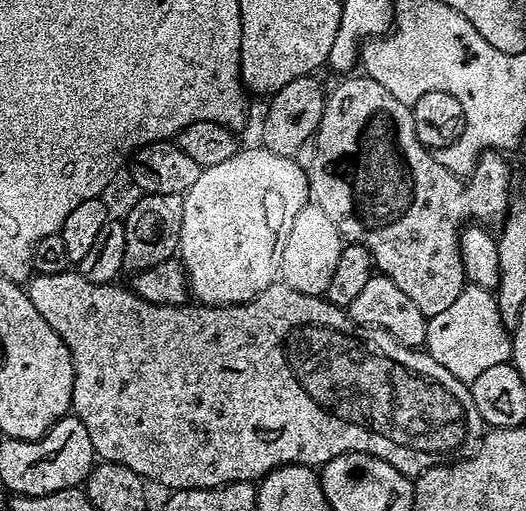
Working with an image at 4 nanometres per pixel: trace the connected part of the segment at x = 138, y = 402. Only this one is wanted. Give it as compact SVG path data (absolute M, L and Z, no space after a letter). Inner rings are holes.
M78 271L35 275L26 282L25 288L33 307L41 311L41 319L45 319L45 323L57 331L65 347L69 347L69 355L73 359L71 409L74 416L85 423L85 431L89 431L89 443L93 443L96 458L99 461L121 463L129 467L129 471L137 471L137 475L141 475L144 481L156 481L164 485L167 491L216 489L238 481L258 483L283 465L322 467L346 453L368 453L414 479L426 469L444 464L452 456L450 453L466 437L479 439L485 433L468 382L457 379L457 375L449 375L449 371L445 371L437 359L433 359L422 348L411 349L403 345L384 329L353 323L346 308L333 305L323 297L301 295L301 291L293 291L293 287L282 283L265 287L261 295L240 305L158 305L141 299L130 288L123 286L122 289L119 283L89 283L89 279L82 277Z

